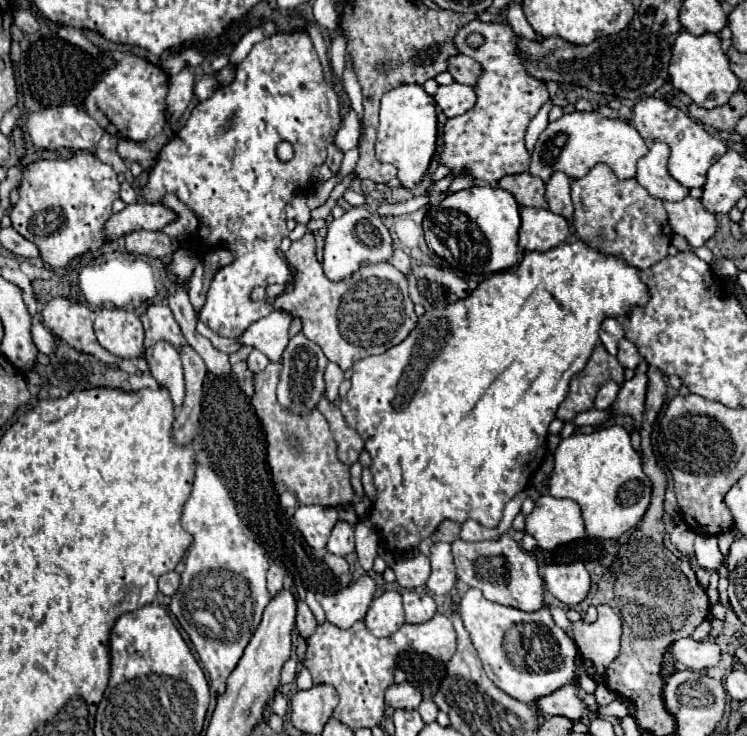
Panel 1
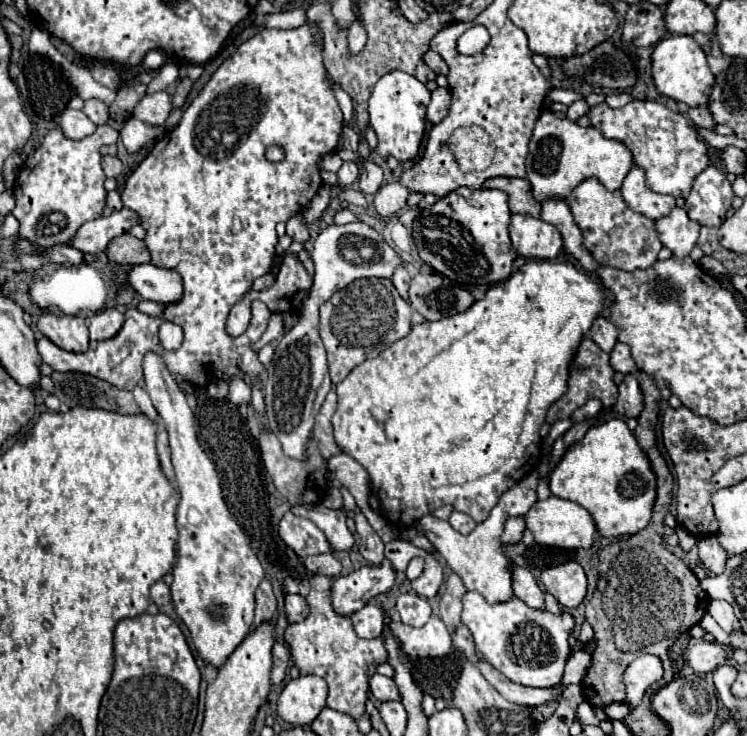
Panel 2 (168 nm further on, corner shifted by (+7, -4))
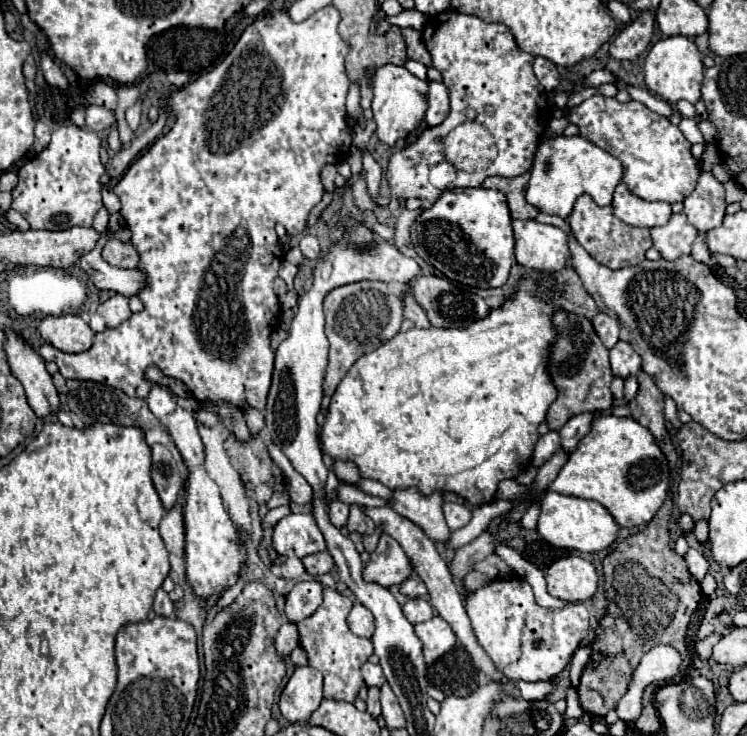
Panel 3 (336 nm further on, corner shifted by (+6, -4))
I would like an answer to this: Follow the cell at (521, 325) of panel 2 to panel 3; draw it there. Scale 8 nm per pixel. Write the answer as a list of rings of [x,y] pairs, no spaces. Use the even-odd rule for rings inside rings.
[[[522,280],[518,284],[516,294],[502,308],[492,310],[488,314],[488,318],[478,320],[478,322],[474,322],[472,326],[468,326],[464,330],[458,330],[458,328],[448,328],[448,330],[444,330],[444,328],[430,328],[430,330],[410,328],[408,332],[396,334],[392,340],[382,344],[378,350],[358,358],[358,362],[354,362],[354,366],[342,378],[342,382],[338,384],[338,388],[336,388],[332,400],[330,400],[328,414],[322,422],[322,428],[318,430],[320,450],[324,454],[328,454],[330,458],[334,458],[334,460],[354,462],[360,470],[360,476],[378,480],[384,486],[388,486],[390,490],[418,486],[424,494],[430,494],[434,490],[454,492],[454,494],[462,496],[464,500],[468,500],[474,506],[482,506],[482,504],[492,502],[496,486],[498,486],[500,480],[514,478],[520,470],[528,468],[534,444],[538,440],[538,424],[544,422],[546,410],[556,398],[556,388],[554,388],[554,384],[552,384],[552,380],[546,372],[546,360],[548,360],[550,344],[556,340],[556,330],[550,322],[550,316],[556,310],[556,306],[540,302],[538,296],[540,296],[540,292],[538,292],[536,284],[532,280]]]

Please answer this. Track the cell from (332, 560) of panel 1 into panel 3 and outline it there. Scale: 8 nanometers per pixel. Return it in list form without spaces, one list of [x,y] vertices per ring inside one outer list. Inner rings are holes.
[[[322,552],[322,554],[310,554],[310,556],[302,558],[302,564],[310,576],[322,576],[332,570],[334,560],[328,552]]]

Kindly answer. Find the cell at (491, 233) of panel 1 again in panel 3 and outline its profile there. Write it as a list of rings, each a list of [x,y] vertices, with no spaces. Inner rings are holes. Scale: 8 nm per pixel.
[[[454,188],[444,190],[436,204],[424,210],[412,224],[412,244],[422,260],[440,270],[446,278],[474,288],[498,288],[508,280],[514,264],[514,232],[506,196],[488,188]]]

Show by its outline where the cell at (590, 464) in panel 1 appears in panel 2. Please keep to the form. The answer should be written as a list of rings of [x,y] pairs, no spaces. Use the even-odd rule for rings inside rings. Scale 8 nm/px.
[[[611,418],[591,426],[583,440],[569,446],[551,472],[551,494],[583,506],[601,536],[631,536],[647,526],[655,502],[655,474],[627,424]]]

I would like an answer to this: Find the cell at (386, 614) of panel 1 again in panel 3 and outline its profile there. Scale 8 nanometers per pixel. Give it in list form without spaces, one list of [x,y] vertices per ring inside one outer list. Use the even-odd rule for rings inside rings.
[[[354,604],[348,614],[348,626],[356,636],[370,638],[374,634],[374,618],[370,610],[366,610],[362,604]]]

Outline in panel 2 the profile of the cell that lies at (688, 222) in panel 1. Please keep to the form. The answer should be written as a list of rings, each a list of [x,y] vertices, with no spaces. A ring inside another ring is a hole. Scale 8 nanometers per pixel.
[[[673,208],[669,216],[655,222],[659,240],[675,256],[687,256],[699,240],[699,222],[693,222],[683,208]]]

